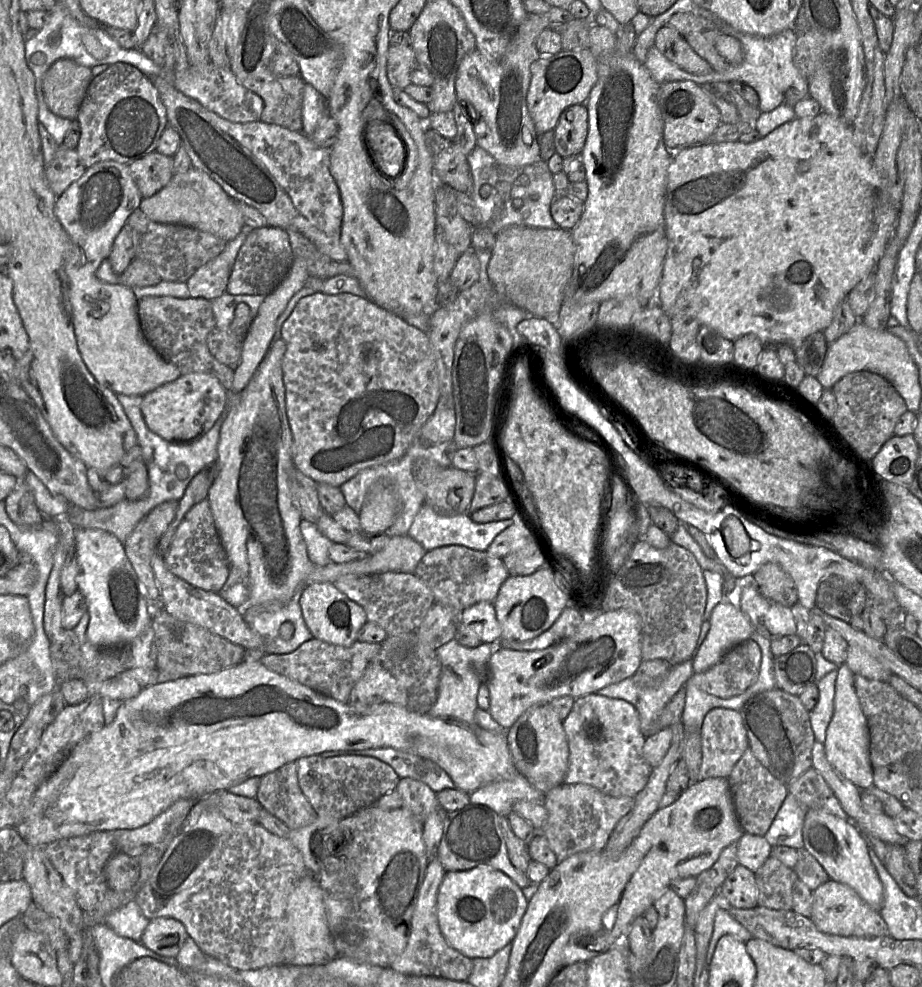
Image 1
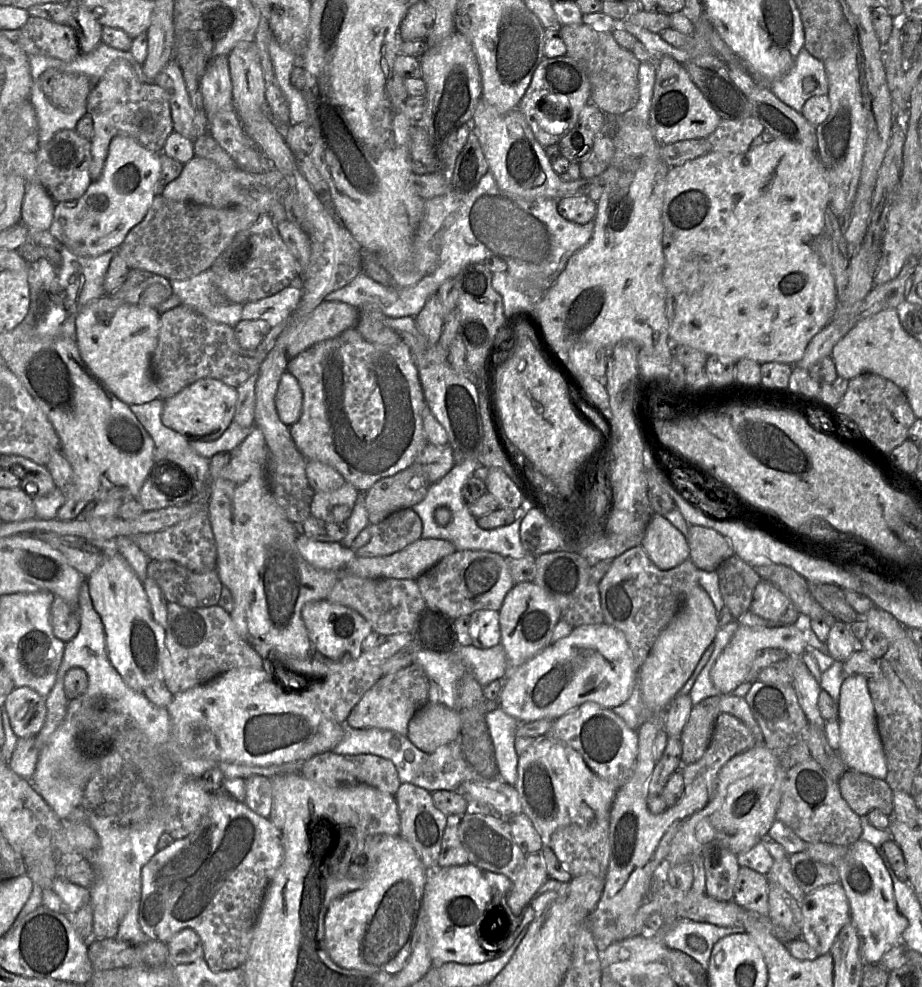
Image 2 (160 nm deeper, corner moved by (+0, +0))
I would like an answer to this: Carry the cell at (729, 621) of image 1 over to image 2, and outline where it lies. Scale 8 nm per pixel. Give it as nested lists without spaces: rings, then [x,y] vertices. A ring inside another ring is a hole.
[[[740,624],[730,643],[717,658],[712,670],[711,678],[715,687],[721,694],[730,694],[739,685],[749,681],[749,671],[753,660],[759,651],[765,648],[780,648],[788,655],[801,655],[807,651],[808,644],[803,632],[795,625],[781,627],[753,627]]]

